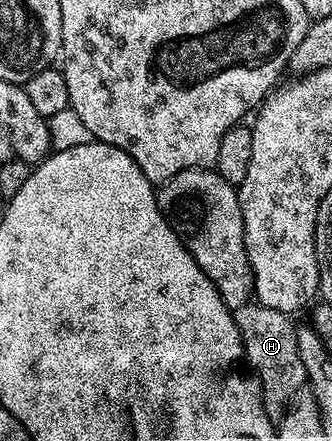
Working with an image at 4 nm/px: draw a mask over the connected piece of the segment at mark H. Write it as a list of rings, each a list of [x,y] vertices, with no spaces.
[[[256,300],[233,311],[233,319],[241,333],[243,358],[253,365],[252,373],[261,384],[261,400],[271,416],[281,416],[294,396],[306,385],[305,365],[299,360],[297,332],[290,315],[275,308],[267,308]]]

